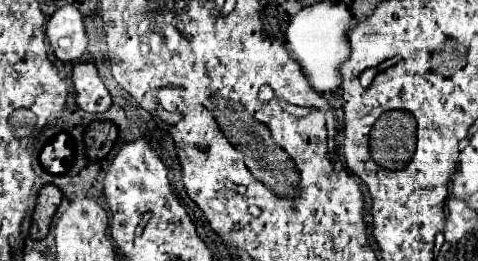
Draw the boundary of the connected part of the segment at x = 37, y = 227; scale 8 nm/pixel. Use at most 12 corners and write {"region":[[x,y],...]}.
{"region":[[53,184],[39,190],[29,236],[41,240],[61,204]]}

